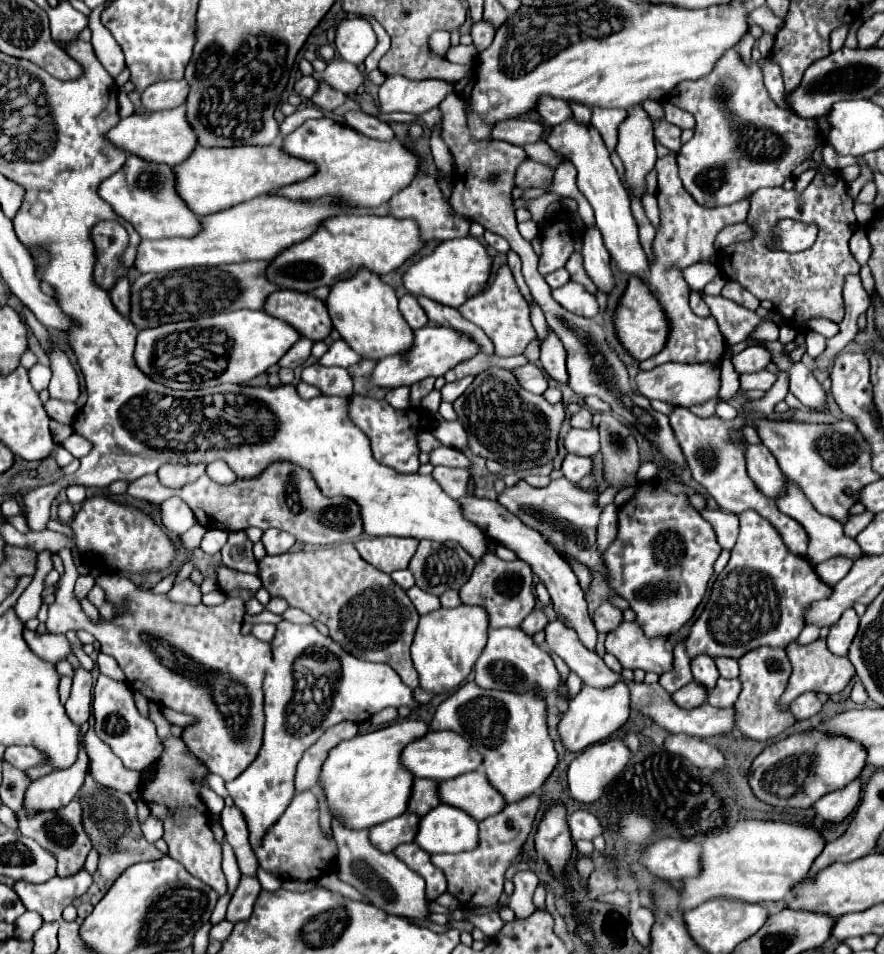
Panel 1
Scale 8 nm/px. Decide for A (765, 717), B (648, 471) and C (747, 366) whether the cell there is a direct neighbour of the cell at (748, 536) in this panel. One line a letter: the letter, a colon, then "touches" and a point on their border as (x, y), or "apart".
A: touches (761, 646)
B: apart
C: apart

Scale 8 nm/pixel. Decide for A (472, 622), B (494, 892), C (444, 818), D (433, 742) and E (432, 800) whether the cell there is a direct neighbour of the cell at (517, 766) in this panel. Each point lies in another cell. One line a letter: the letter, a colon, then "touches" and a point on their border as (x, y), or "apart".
A: touches (456, 688)
B: touches (522, 798)
C: apart
D: touches (466, 739)
E: apart

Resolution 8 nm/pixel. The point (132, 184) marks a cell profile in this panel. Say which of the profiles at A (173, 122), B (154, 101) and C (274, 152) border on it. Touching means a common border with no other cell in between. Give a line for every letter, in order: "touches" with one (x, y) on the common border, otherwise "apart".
A: touches (150, 161)
B: apart
C: touches (181, 196)

